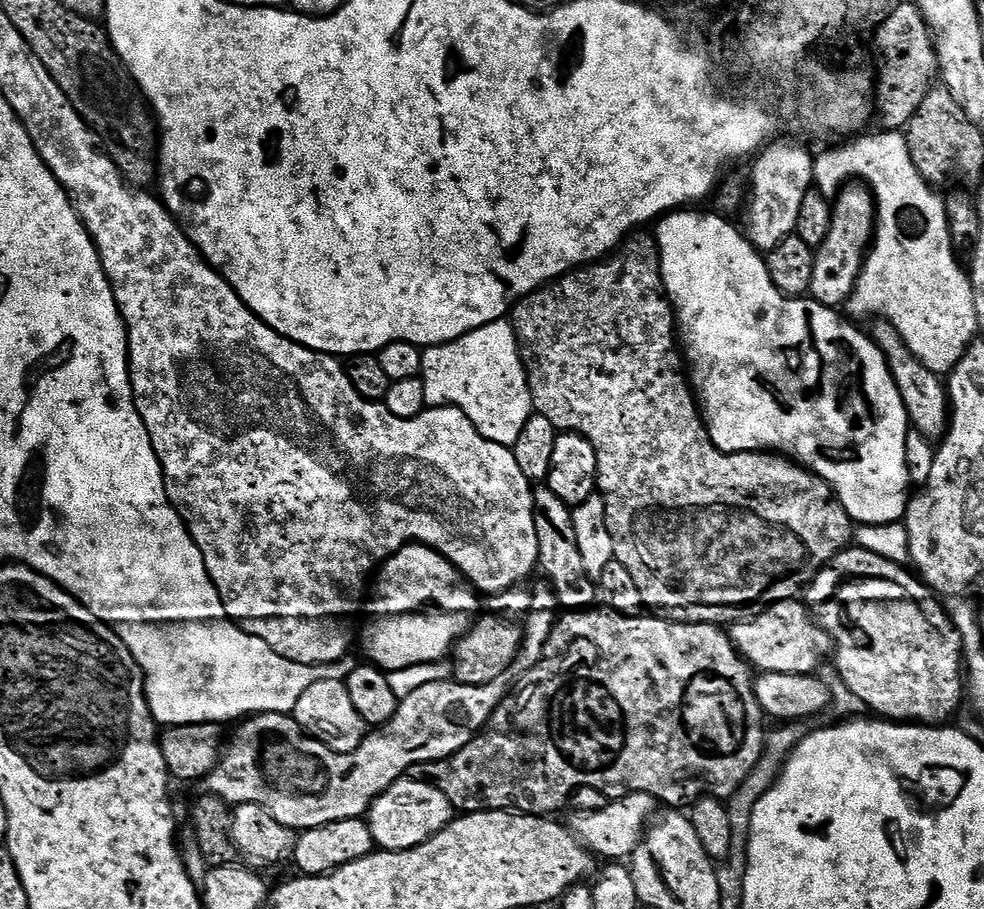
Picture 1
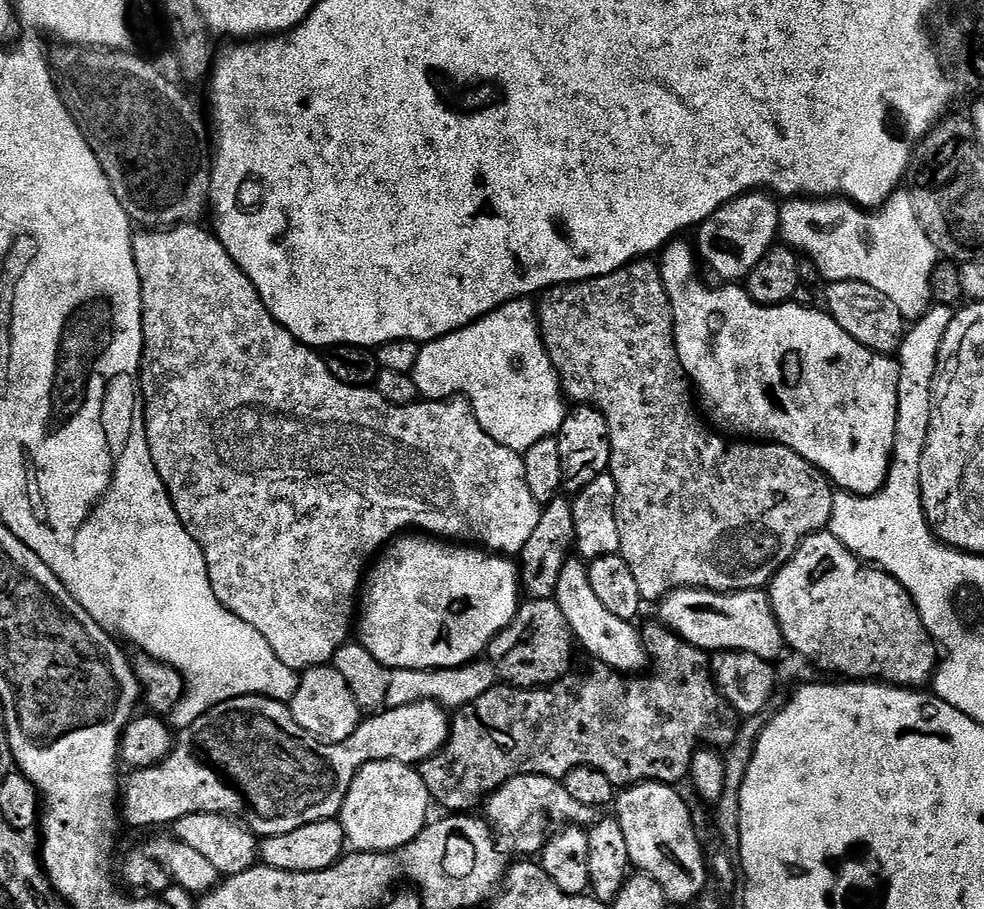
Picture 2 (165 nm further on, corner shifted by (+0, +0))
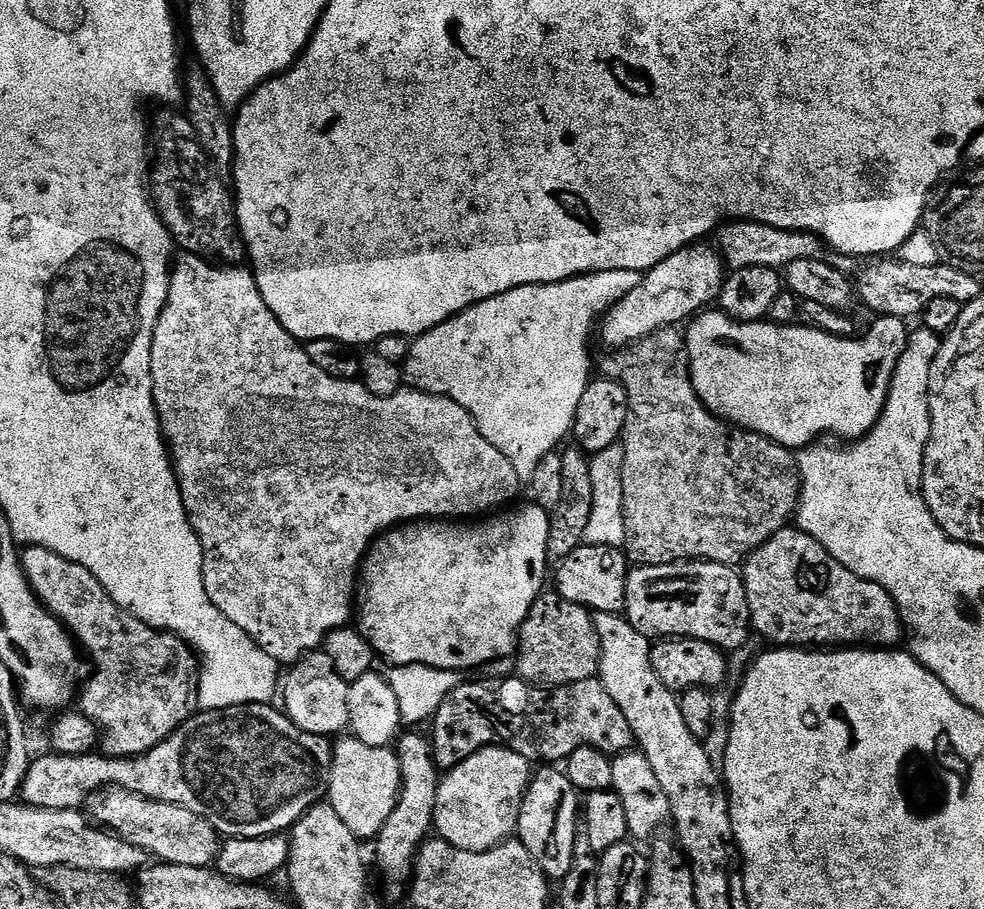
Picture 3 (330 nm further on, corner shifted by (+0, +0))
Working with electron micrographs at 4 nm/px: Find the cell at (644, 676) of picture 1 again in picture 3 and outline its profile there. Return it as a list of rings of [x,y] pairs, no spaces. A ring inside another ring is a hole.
[[[519,678],[479,679],[472,680],[469,684],[468,681],[460,683],[446,698],[446,702],[442,702],[442,706],[430,721],[432,750],[441,769],[450,770],[482,749],[497,746],[522,754],[522,758],[530,762],[544,760],[540,762],[548,766],[567,761],[568,756],[574,754],[574,750],[587,744],[609,754],[623,754],[633,747],[632,727],[630,722],[626,722],[626,714],[618,710],[618,702],[610,698],[606,686],[598,678],[574,682],[561,688],[545,688]]]

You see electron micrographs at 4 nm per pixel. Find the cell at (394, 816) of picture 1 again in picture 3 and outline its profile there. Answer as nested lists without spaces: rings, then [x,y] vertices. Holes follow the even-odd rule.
[[[355,738],[344,739],[337,739],[332,749],[326,800],[353,834],[361,842],[368,842],[379,836],[390,814],[394,814],[394,806],[400,797],[400,763],[391,747],[379,748]]]

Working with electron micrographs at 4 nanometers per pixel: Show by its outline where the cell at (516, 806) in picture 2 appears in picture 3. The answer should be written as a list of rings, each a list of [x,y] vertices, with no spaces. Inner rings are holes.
[[[484,748],[443,773],[432,819],[439,839],[458,850],[485,852],[517,835],[524,793],[532,783],[533,765],[508,748]]]

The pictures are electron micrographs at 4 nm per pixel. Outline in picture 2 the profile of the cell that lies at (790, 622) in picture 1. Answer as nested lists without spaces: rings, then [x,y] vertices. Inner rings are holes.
[[[674,588],[659,601],[659,623],[709,654],[745,652],[776,662],[785,651],[784,635],[776,621],[767,591],[711,592],[705,588]]]

